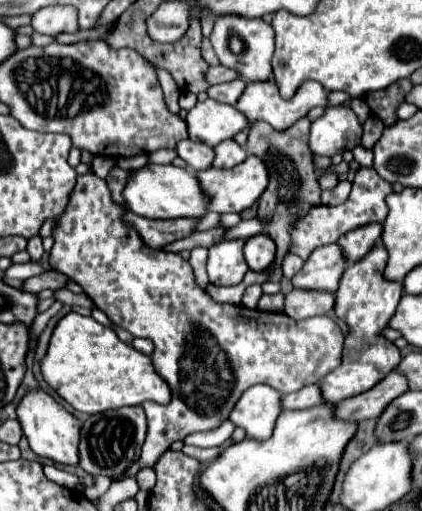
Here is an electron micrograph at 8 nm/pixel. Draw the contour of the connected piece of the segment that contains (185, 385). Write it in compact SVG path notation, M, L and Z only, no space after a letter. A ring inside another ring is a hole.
M88 172L78 176L70 200L52 230L54 246L50 250L50 266L82 286L90 300L100 308L114 324L128 330L132 336L150 338L154 342L154 368L168 382L172 390L172 402L162 406L156 402L144 402L144 412L148 418L148 436L142 446L140 460L134 462L126 476L136 476L144 466L154 466L154 462L170 448L172 442L184 440L192 432L212 430L220 426L236 400L254 384L266 384L278 390L280 394L298 392L308 384L318 384L328 372L340 366L340 338L344 344L344 334L340 326L328 316L316 316L306 320L292 320L284 312L264 312L264 310L246 310L238 304L216 302L206 290L196 284L192 266L174 252L152 250L140 240L136 228L124 222L126 208L112 200L106 180Z

